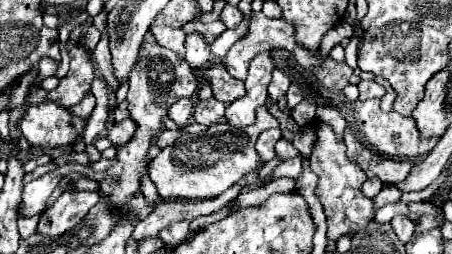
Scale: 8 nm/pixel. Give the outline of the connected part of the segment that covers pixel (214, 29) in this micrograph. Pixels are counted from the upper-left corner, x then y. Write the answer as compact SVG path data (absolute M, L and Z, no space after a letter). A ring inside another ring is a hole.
M217 20L212 23L203 24L201 22L190 22L185 24L182 29L187 33L198 32L202 35L214 35L219 36L227 28L221 20Z

